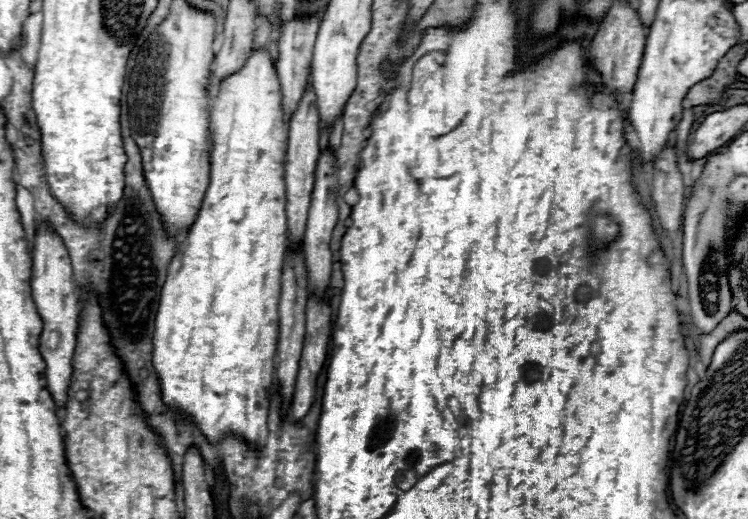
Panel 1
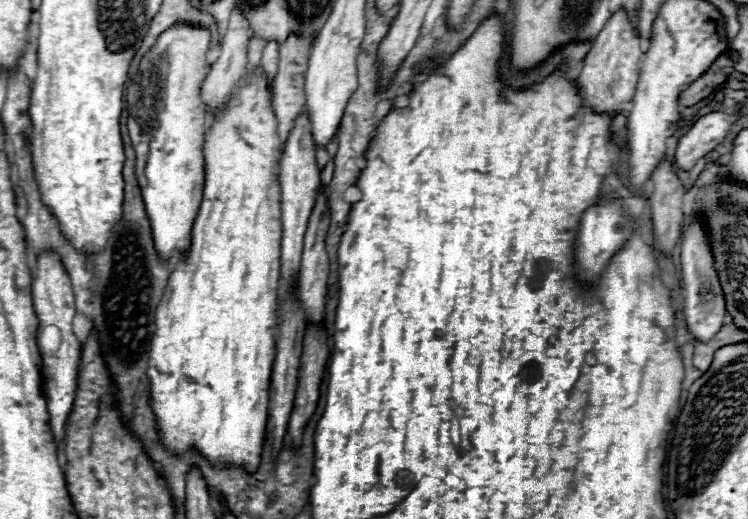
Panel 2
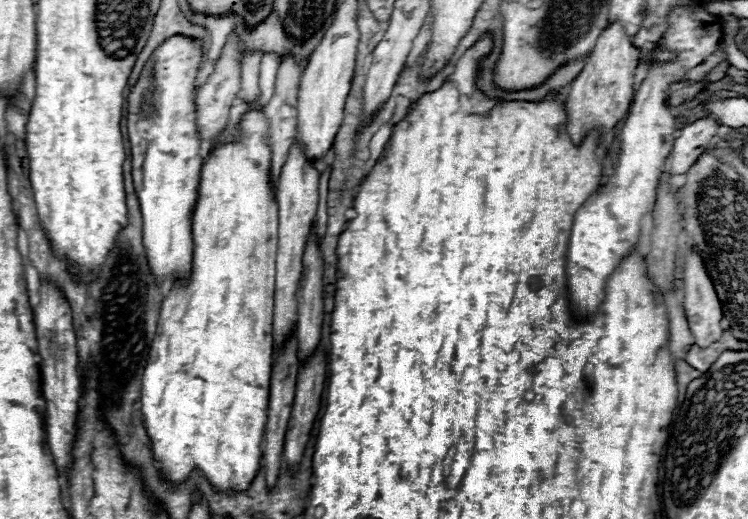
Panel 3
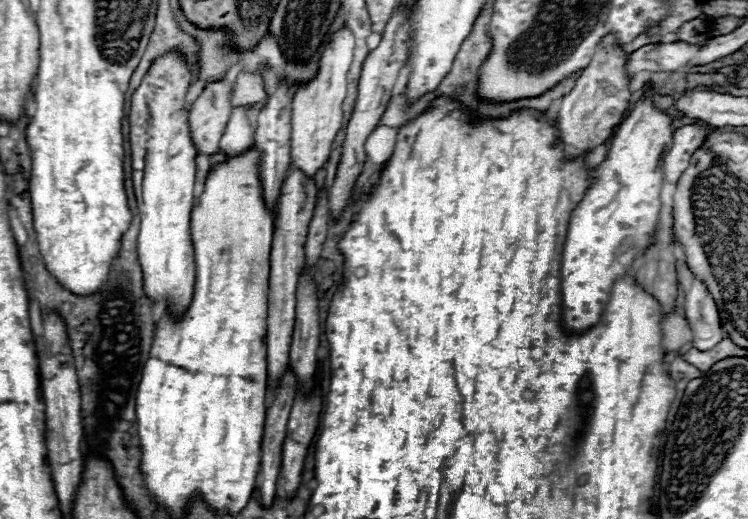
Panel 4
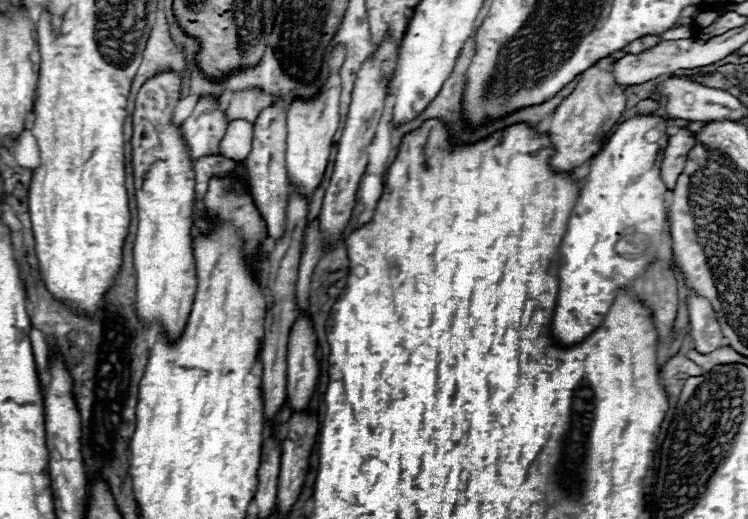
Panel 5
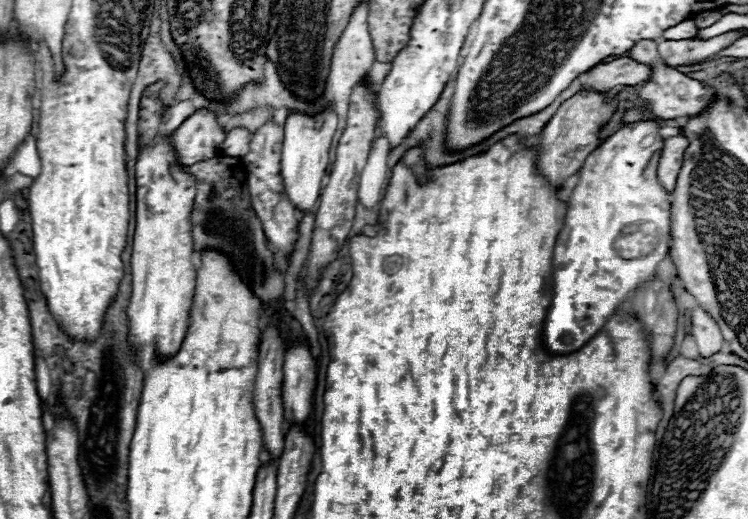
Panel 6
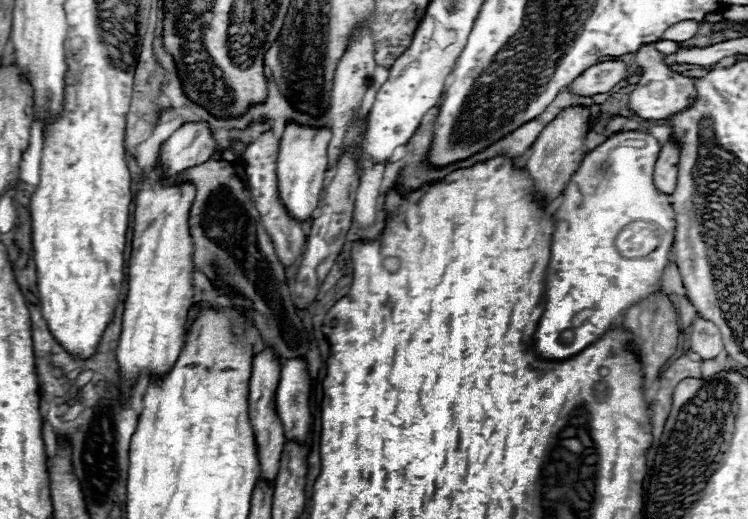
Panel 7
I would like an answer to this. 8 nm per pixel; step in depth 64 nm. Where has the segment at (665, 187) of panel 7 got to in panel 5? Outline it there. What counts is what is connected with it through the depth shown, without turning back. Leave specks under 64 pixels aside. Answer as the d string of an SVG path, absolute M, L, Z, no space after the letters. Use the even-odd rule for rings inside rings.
M688 126L680 128L674 136L670 136L668 146L664 150L662 168L660 168L662 182L670 190L676 186L676 180L682 174L682 168L686 166L686 156L690 152L690 148L694 148L694 144L696 144L696 136L692 134L692 130Z

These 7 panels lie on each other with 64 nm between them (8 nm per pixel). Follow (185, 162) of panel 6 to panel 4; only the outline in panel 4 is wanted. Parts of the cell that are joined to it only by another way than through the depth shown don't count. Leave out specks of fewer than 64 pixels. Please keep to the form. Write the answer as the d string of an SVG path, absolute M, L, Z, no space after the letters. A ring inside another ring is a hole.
M224 78L210 82L190 108L190 134L198 152L216 154L232 110L234 86Z

